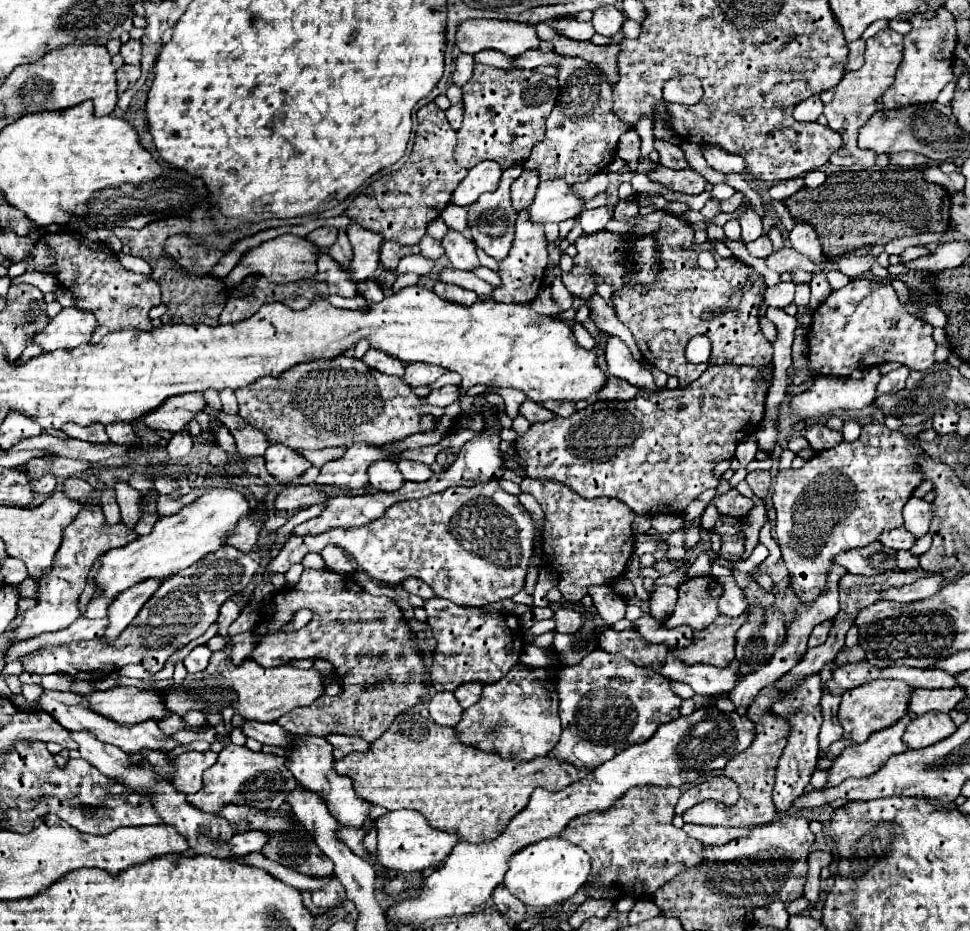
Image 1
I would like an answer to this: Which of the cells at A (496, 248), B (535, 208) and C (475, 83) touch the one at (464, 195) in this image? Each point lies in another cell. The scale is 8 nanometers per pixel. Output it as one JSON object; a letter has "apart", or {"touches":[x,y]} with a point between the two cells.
{"A":{"touches":[486,192]},"B":"apart","C":{"touches":[488,159]}}

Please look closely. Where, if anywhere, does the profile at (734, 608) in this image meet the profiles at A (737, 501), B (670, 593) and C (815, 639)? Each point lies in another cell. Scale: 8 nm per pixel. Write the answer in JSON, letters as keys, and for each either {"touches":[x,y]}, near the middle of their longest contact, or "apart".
{"A":"apart","B":"apart","C":"apart"}

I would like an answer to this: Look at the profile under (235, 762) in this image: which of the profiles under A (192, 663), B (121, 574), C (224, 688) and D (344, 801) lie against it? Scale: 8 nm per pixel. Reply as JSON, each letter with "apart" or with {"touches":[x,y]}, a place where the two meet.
{"A":"apart","B":"apart","C":"apart","D":{"touches":[291,771]}}

